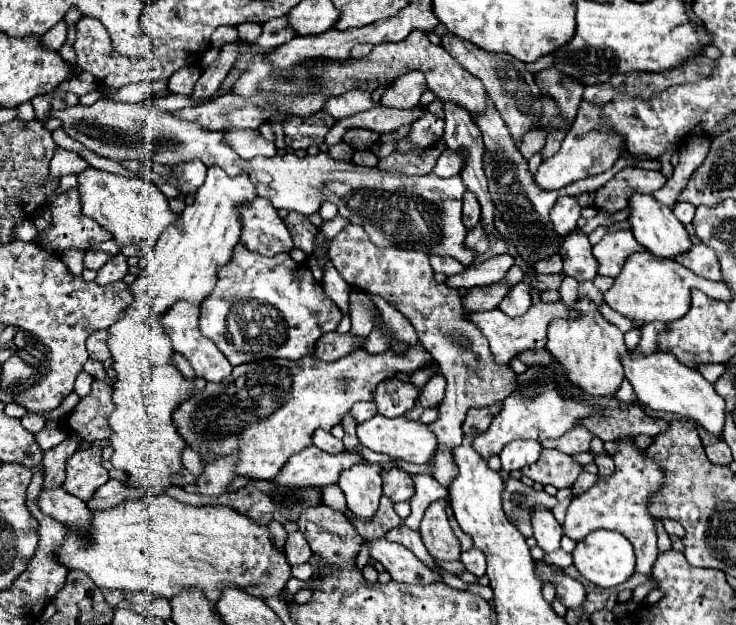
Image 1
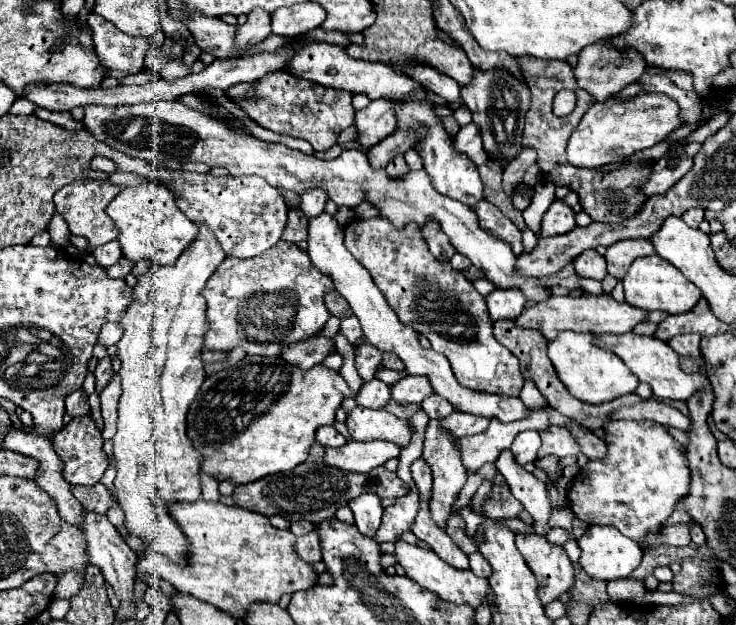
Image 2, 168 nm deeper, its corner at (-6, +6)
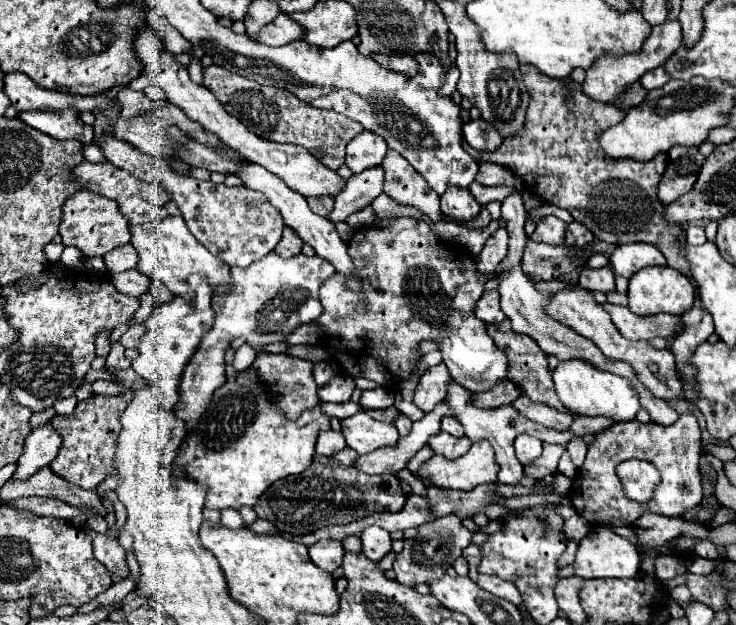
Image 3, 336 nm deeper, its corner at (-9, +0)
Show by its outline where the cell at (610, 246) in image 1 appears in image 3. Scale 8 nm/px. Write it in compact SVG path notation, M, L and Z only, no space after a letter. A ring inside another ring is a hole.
M647 242L617 246L615 252L611 254L611 268L615 270L615 274L623 278L631 278L637 270L645 266L665 266L665 264L667 260L659 252L659 248Z

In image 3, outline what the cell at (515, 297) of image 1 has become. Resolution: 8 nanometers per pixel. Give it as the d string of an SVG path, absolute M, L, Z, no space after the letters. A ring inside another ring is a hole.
M497 290L485 292L485 294L477 300L475 316L481 318L481 320L487 322L487 324L497 324L497 322L505 320L505 314L503 314L503 310L501 310L501 306L499 306L499 292L497 292Z

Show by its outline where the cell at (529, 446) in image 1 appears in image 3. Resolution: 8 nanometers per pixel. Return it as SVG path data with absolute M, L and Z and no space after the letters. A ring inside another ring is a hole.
M521 434L515 438L515 452L517 452L517 460L525 466L529 462L533 462L535 458L539 458L543 450L543 442L539 438L533 438L529 434Z

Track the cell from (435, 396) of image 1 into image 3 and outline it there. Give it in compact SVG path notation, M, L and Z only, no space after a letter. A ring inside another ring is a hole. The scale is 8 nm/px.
M453 416L443 418L443 422L441 422L441 430L449 432L449 434L453 434L453 436L463 436L463 426L461 426Z

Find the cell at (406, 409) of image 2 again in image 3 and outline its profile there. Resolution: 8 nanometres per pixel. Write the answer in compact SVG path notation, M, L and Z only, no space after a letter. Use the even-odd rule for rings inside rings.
M389 406L389 408L383 408L383 410L367 410L375 420L381 420L381 422L395 422L397 416L401 414L395 406Z

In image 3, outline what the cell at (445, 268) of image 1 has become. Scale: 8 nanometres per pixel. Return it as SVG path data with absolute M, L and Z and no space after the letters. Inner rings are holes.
M387 150L383 158L385 170L385 188L383 192L391 196L399 204L409 204L421 210L433 224L443 222L443 214L439 208L439 196L427 186L425 178L419 172L411 170L411 164L397 154L395 150Z

